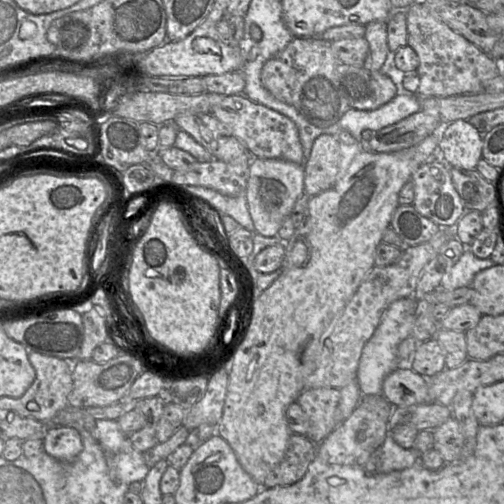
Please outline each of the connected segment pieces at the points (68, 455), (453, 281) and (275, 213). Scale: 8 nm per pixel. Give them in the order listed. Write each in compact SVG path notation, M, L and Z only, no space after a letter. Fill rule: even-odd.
M46 425L43 451L61 462L73 462L83 450L80 433L71 426Z
M466 248L451 270L443 276L440 289L452 291L456 288L469 287L478 272L494 265L490 258L480 259Z
M252 158L245 196L257 233L265 237L276 237L283 220L290 216L297 199L303 193L303 165L282 159Z

